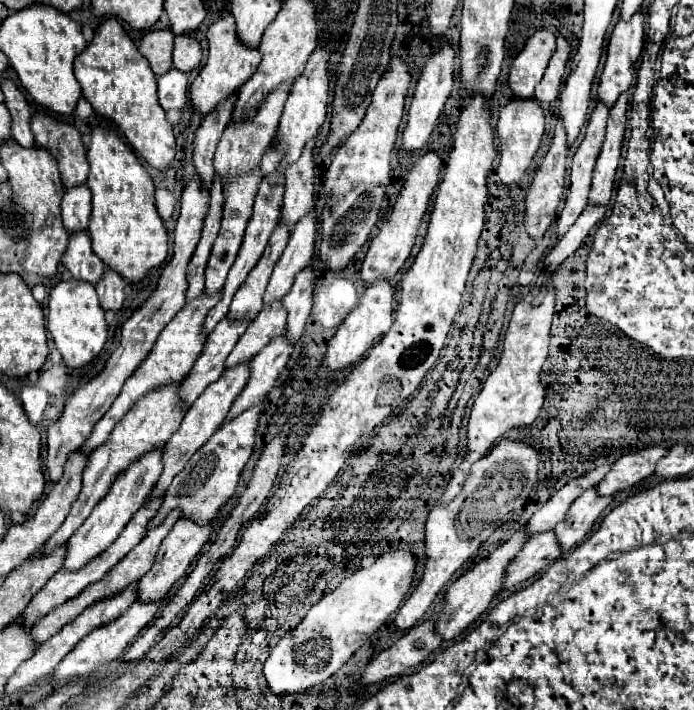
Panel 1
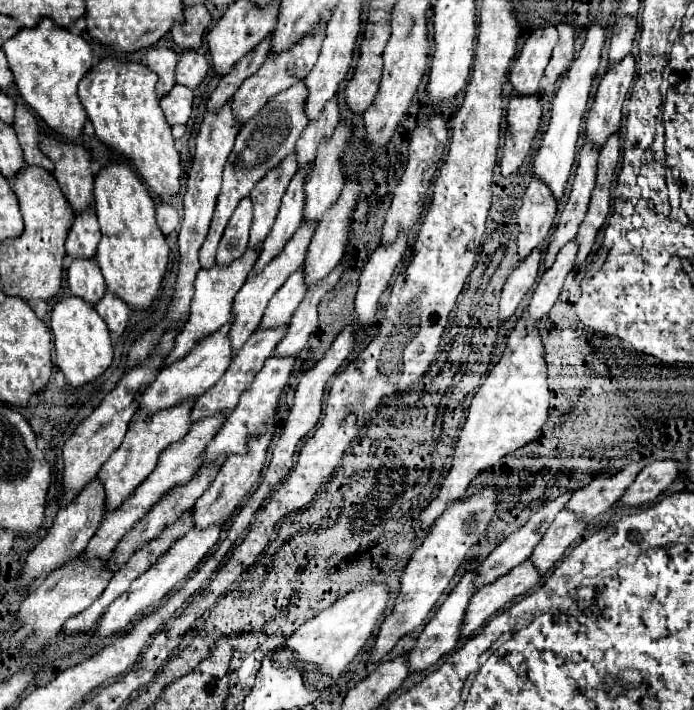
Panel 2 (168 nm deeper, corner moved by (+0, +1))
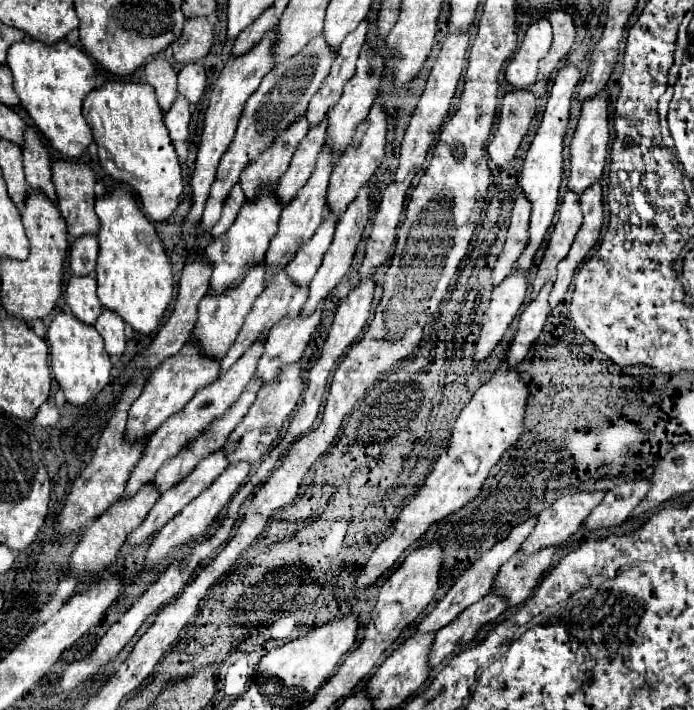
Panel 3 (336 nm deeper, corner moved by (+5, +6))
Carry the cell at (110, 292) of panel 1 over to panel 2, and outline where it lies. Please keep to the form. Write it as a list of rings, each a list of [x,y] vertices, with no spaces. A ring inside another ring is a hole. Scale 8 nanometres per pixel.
[[[107,291],[105,297],[97,303],[95,311],[107,323],[107,327],[109,327],[113,337],[121,337],[123,335],[123,331],[127,327],[127,319],[129,319],[129,309],[127,309],[127,305],[123,305],[123,301],[117,295]]]

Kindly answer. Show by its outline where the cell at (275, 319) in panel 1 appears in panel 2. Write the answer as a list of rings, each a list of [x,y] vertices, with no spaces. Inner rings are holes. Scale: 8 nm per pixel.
[[[301,267],[271,297],[271,301],[267,305],[267,311],[263,315],[261,325],[263,327],[279,327],[279,325],[285,325],[289,321],[289,317],[295,313],[295,309],[301,303],[301,299],[305,297],[305,293],[307,293],[305,269]]]

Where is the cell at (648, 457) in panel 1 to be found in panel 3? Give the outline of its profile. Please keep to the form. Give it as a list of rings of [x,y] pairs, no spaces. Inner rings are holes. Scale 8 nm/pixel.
[[[608,490],[594,492],[568,492],[554,500],[538,516],[538,524],[522,544],[526,552],[536,552],[544,546],[566,542],[588,518],[588,514],[604,500]]]

